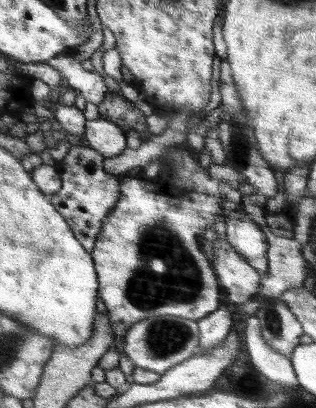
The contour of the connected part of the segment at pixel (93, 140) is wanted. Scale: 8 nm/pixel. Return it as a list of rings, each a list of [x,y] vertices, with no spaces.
[[[105,118],[86,120],[84,139],[88,146],[98,151],[105,158],[119,155],[127,145],[124,131],[112,121]]]

